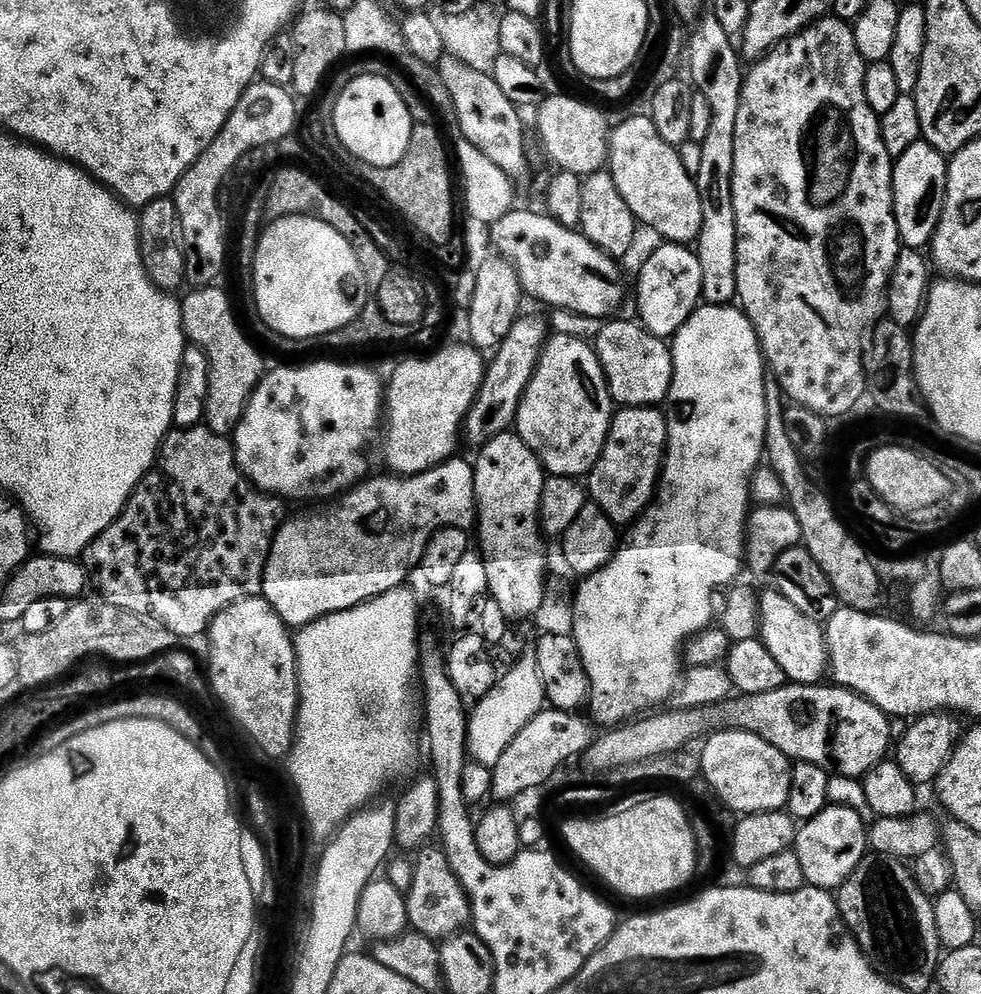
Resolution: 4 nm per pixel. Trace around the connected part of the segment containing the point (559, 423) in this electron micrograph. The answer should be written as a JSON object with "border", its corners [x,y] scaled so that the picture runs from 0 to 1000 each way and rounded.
{"border":[[[563,336],[550,352],[543,378],[527,409],[524,434],[563,479],[594,480],[620,437],[619,406],[620,386],[607,349],[587,338]]]}

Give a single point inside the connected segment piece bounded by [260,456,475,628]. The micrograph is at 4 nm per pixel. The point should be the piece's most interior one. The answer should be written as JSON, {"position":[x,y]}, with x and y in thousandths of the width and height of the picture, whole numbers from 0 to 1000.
{"position":[328,564]}

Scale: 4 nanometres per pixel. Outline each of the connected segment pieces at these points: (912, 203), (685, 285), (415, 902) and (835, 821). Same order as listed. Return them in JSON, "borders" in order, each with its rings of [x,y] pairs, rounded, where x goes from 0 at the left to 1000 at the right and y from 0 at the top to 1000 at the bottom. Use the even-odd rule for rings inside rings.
{"borders":[[[[941,139],[926,145],[912,158],[909,167],[911,219],[915,223],[917,240],[925,248],[938,252],[949,242],[953,229],[950,222],[952,210],[955,208],[956,198],[959,196],[965,174],[966,161],[963,154],[948,147]],[[946,220],[948,221],[946,222]]],[[[685,242],[673,245],[659,256],[654,269],[648,274],[648,310],[653,326],[673,341],[681,342],[697,326],[698,306],[715,299],[716,272],[704,248]]],[[[433,852],[428,862],[423,863],[421,889],[414,898],[416,929],[423,937],[437,944],[456,944],[472,935],[479,926],[477,903],[465,880],[459,875],[457,865],[448,852]]],[[[844,809],[812,832],[809,839],[809,856],[813,859],[821,886],[827,892],[850,895],[860,888],[871,872],[869,867],[861,867],[862,861],[879,847],[879,825],[881,825],[880,820],[866,811]]]]}

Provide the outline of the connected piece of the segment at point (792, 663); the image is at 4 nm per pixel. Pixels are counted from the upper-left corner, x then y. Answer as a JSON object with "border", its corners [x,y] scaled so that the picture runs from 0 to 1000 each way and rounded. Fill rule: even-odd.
{"border":[[[784,594],[774,597],[773,643],[789,660],[795,675],[809,688],[835,688],[841,683],[845,667],[842,645],[837,625],[828,624],[825,617],[813,614],[805,602]]]}

